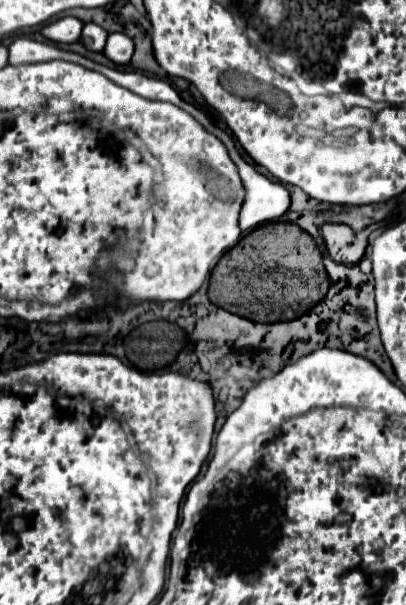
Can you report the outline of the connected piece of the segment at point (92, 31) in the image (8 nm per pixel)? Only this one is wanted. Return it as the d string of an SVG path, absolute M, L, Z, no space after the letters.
M87 22L83 26L83 32L81 32L81 44L93 52L101 52L103 46L105 46L105 40L107 40L107 32L97 26L97 24L91 24Z

